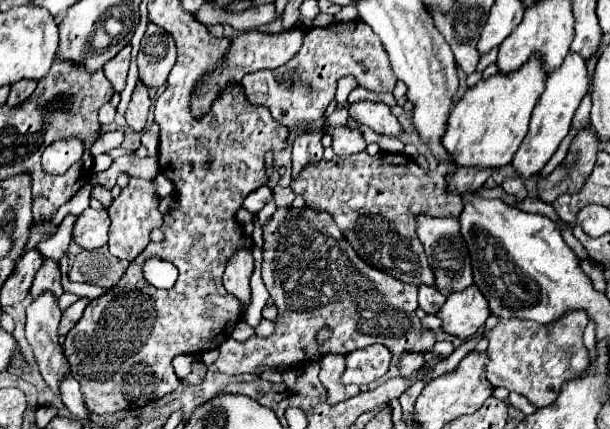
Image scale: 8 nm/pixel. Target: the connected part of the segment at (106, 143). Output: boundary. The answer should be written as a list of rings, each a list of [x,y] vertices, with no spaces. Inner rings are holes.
[[[111,130],[111,132],[105,132],[97,142],[93,142],[93,146],[89,148],[89,152],[93,154],[93,156],[97,156],[97,154],[103,154],[103,152],[109,152],[111,148],[117,148],[117,146],[121,146],[121,142],[123,142],[123,132],[121,130]]]

